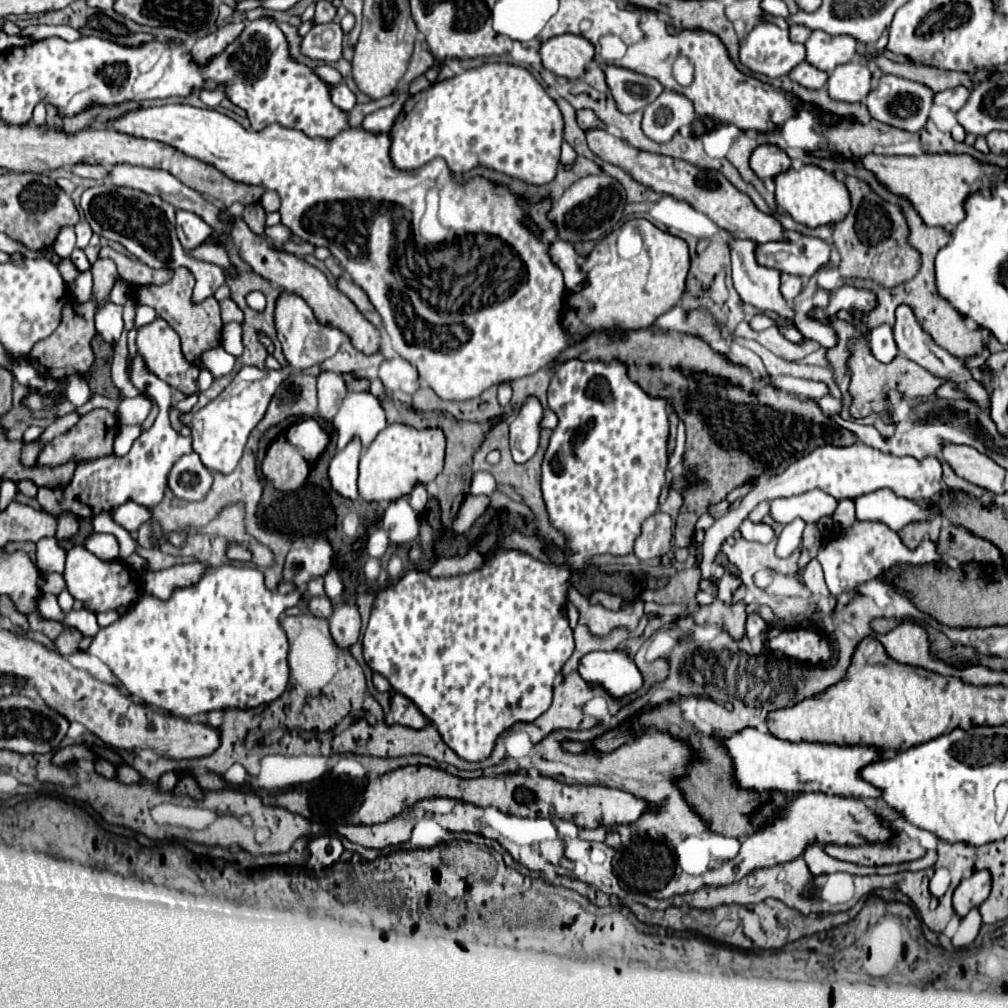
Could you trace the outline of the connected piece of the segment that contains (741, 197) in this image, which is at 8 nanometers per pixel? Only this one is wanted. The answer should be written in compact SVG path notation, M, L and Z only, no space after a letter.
M589 128L587 130L587 144L601 160L605 160L609 164L615 164L615 166L621 166L633 180L645 184L647 188L651 188L659 194L669 194L669 196L675 196L679 200L685 200L697 212L705 214L719 228L731 232L733 236L741 236L741 238L753 240L757 244L789 240L785 236L787 232L781 226L781 222L775 216L761 212L749 200L749 196L745 192L737 190L733 184L729 184L729 180L725 180L725 176L721 176L721 172L713 172L713 170L707 170L707 168L697 168L695 164L689 164L685 160L677 160L677 158L671 158L671 156L643 152L643 150L627 144L625 140L609 134L603 128Z

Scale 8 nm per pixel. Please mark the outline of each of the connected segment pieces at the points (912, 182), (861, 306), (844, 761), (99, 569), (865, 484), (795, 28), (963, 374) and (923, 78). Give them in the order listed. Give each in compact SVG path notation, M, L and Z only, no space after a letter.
M869 154L863 160L865 168L889 186L891 192L901 194L913 202L927 226L941 226L953 232L965 218L965 196L977 190L995 190L995 180L977 174L977 158L969 154L921 154L921 156L879 156Z
M841 286L839 290L829 294L829 304L825 308L811 306L807 312L807 318L821 322L823 326L831 324L831 318L837 316L839 310L851 310L857 314L869 314L877 308L877 298L871 290L855 288L855 286Z
M745 728L741 734L733 734L731 738L723 740L725 748L729 750L733 764L735 764L735 778L739 786L755 792L785 792L785 794L797 794L797 792L823 792L823 794L835 794L835 796L855 796L855 798L881 798L881 792L873 788L873 784L865 784L857 772L865 768L865 764L871 764L873 760L881 760L879 750L869 746L835 746L835 744L817 744L817 742L789 742L779 740L773 734L761 734L755 728Z
M73 546L67 550L67 564L63 572L67 590L75 600L81 600L89 612L107 612L115 610L119 614L129 612L143 594L143 580L121 560L103 562L91 554L85 546Z
M861 442L847 446L847 448L837 448L837 446L819 446L807 456L799 458L795 464L791 464L785 472L771 476L763 482L759 482L743 500L737 508L729 510L723 518L719 518L711 528L705 530L705 542L703 542L703 562L701 562L701 582L699 588L703 592L711 590L709 578L713 570L713 560L719 552L719 546L723 540L733 536L733 532L741 526L741 522L747 518L747 514L761 502L761 500L773 500L777 496L793 496L793 494L803 494L809 490L821 488L829 492L833 498L857 498L861 494L873 492L877 488L891 488L897 496L909 498L909 500L931 500L937 496L937 492L943 492L943 466L941 460L935 456L927 456L923 460L917 460L913 456L893 456L893 454L883 454L875 448L869 448Z
M793 24L789 28L789 34L791 34L793 42L805 42L809 38L809 32L811 32L811 28L805 28L803 24Z
M899 304L897 306L897 312L895 312L895 324L893 324L893 338L897 342L897 348L903 356L907 356L909 360L917 362L919 366L927 368L929 372L937 374L937 376L943 376L943 378L951 378L953 380L953 386L955 388L961 388L961 390L967 390L969 398L975 400L981 408L989 410L989 396L987 392L979 386L979 382L973 378L973 374L963 366L961 360L957 360L955 356L951 356L949 352L945 352L943 348L939 348L931 336L921 328L921 324L917 324L917 318L915 318L915 312L913 308L909 308L907 304Z
M879 56L875 62L883 70L883 74L897 74L897 76L921 82L929 86L933 92L943 92L943 90L957 88L957 86L965 86L969 90L977 88L977 84L965 72L947 72L947 70L939 70L931 66L917 66L917 64L897 64L897 62L887 60L885 56Z

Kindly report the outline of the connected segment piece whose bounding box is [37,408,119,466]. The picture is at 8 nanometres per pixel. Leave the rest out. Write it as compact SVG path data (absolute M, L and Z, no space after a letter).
M95 408L87 414L79 416L79 422L63 436L53 438L49 444L45 444L45 448L41 450L41 456L37 458L37 464L43 466L57 466L57 464L65 464L69 460L89 460L89 458L101 458L113 452L113 440L119 432L119 422L117 416L105 408Z

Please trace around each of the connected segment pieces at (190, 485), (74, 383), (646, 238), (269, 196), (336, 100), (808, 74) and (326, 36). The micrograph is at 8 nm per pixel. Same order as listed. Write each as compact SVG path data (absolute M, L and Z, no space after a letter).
M197 452L181 456L169 474L169 488L177 498L187 502L203 500L213 486L213 472L205 468Z
M67 376L69 380L69 388L67 388L67 400L75 406L83 406L85 402L89 402L89 384L85 382L83 376Z
M645 218L631 220L631 224L637 226L643 236L641 254L629 260L619 258L615 252L615 232L611 232L583 260L581 268L587 272L589 286L573 294L569 302L565 300L561 316L561 324L569 334L587 336L613 326L623 330L647 328L683 298L689 276L689 244L685 244L679 236L659 230Z
M266 190L261 198L261 206L265 208L265 212L277 212L280 208L281 201L279 195L275 191Z
M343 84L331 88L331 98L333 98L333 104L339 106L341 110L345 110L345 112L349 112L355 106L355 94Z
M801 62L797 68L791 70L789 78L795 80L795 82L799 82L805 88L819 90L819 88L825 86L825 80L829 78L829 74L827 72L821 72L819 68L813 68L809 62Z
M337 22L315 24L313 30L303 38L303 52L309 58L335 62L343 58L343 30Z

